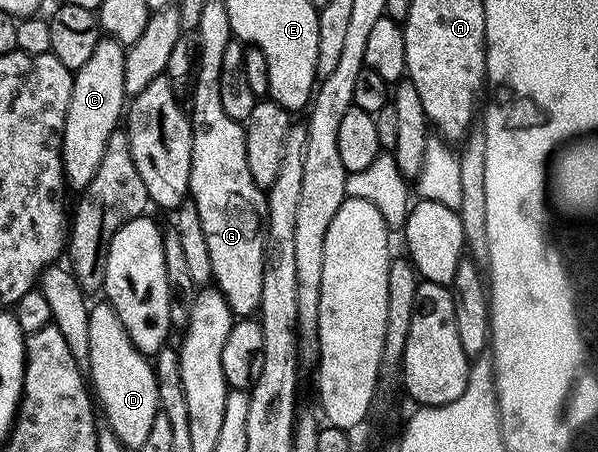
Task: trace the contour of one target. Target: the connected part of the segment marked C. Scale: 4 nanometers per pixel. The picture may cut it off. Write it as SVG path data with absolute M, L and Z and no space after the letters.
M109 37L99 38L96 49L79 71L73 72L74 84L72 97L66 114L66 124L61 131L62 137L62 174L67 188L74 193L81 193L96 169L100 169L100 160L104 149L108 149L108 137L119 130L124 108L128 103L124 85L124 67L126 65L126 48Z

